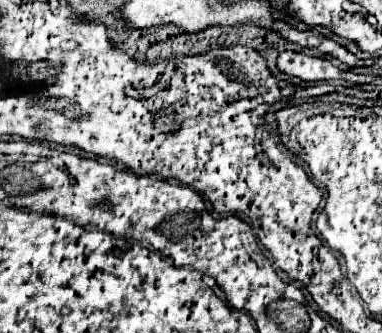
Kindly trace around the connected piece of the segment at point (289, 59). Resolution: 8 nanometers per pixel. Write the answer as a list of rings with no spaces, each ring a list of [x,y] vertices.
[[[283,52],[277,58],[277,68],[283,74],[301,78],[303,82],[317,82],[317,80],[331,80],[331,78],[343,78],[353,84],[365,84],[363,76],[357,76],[353,72],[341,72],[337,70],[329,60],[305,56],[301,52]]]

